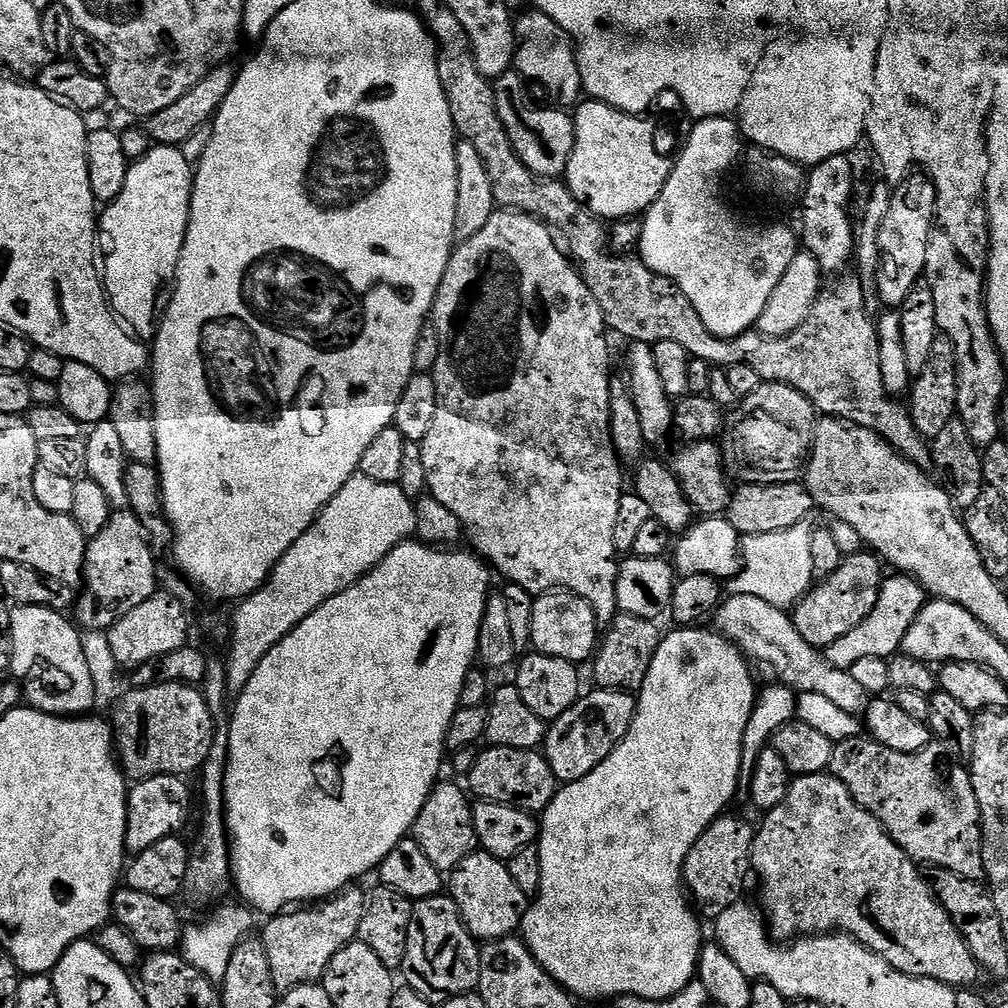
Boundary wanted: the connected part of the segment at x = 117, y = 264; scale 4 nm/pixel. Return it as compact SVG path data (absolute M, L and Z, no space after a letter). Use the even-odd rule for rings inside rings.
M154 146L129 167L122 194L105 207L108 208L105 212L103 209L98 220L103 239L104 236L108 239L108 257L102 260L102 279L109 305L144 342L155 337L164 309L168 307L188 229L193 179L193 165L186 162L180 148Z

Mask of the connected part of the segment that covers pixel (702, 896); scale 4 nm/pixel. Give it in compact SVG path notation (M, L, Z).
M725 814L707 828L698 842L694 842L690 854L686 854L683 883L701 917L714 918L741 899L744 879L752 872L755 841L756 828L753 825L748 825L740 816Z

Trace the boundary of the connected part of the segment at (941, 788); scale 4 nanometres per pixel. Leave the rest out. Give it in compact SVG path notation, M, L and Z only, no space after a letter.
M871 738L841 740L833 747L830 772L843 782L846 790L850 790L854 802L866 809L888 831L892 841L917 865L944 868L967 880L985 879L982 862L984 832L980 829L980 807L978 798L974 798L972 773L963 763L949 756L943 744L933 742L921 752L899 752Z

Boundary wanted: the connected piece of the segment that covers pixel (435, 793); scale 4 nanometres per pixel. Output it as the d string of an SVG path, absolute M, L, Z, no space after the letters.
M437 783L426 798L426 806L418 814L410 833L411 839L422 846L426 858L438 866L438 870L451 874L460 867L462 858L471 852L477 851L476 831L474 830L474 814L472 813L473 801L463 787L456 784Z

